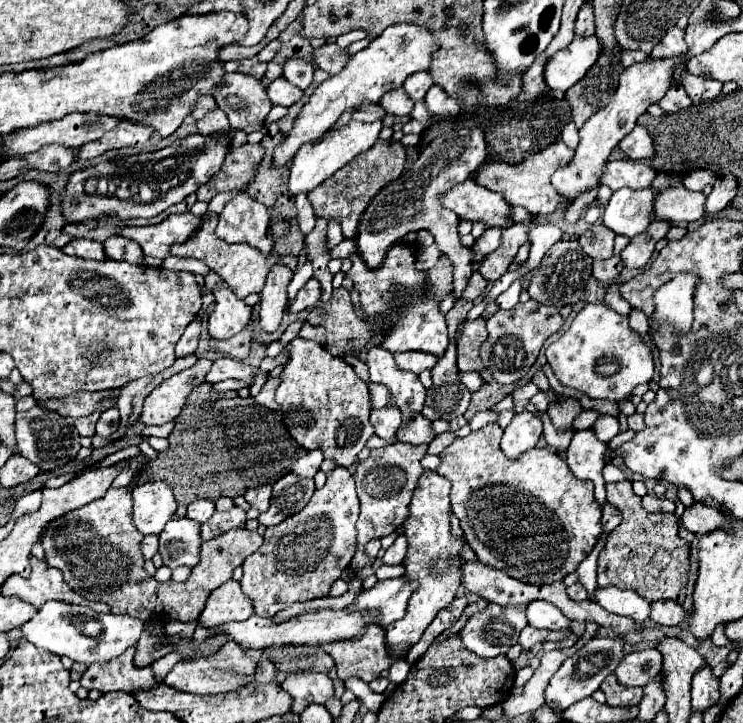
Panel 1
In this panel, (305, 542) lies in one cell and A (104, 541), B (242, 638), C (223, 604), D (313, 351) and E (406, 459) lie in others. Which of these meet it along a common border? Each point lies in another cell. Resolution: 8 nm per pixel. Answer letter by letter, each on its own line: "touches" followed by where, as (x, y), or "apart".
A: touches (254, 551)
B: touches (262, 616)
C: touches (248, 596)
D: touches (344, 467)
E: touches (357, 516)

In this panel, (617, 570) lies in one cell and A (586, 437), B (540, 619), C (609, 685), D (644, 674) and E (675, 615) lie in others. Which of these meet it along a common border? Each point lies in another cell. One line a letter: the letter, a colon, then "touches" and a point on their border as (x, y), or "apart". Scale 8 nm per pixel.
A: touches (605, 493)
B: apart
C: apart
D: apart
E: touches (667, 599)

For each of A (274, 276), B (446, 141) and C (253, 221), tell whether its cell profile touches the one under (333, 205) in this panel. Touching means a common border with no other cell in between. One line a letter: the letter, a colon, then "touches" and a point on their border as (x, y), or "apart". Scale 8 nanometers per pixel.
A: apart
B: touches (370, 201)
C: apart

